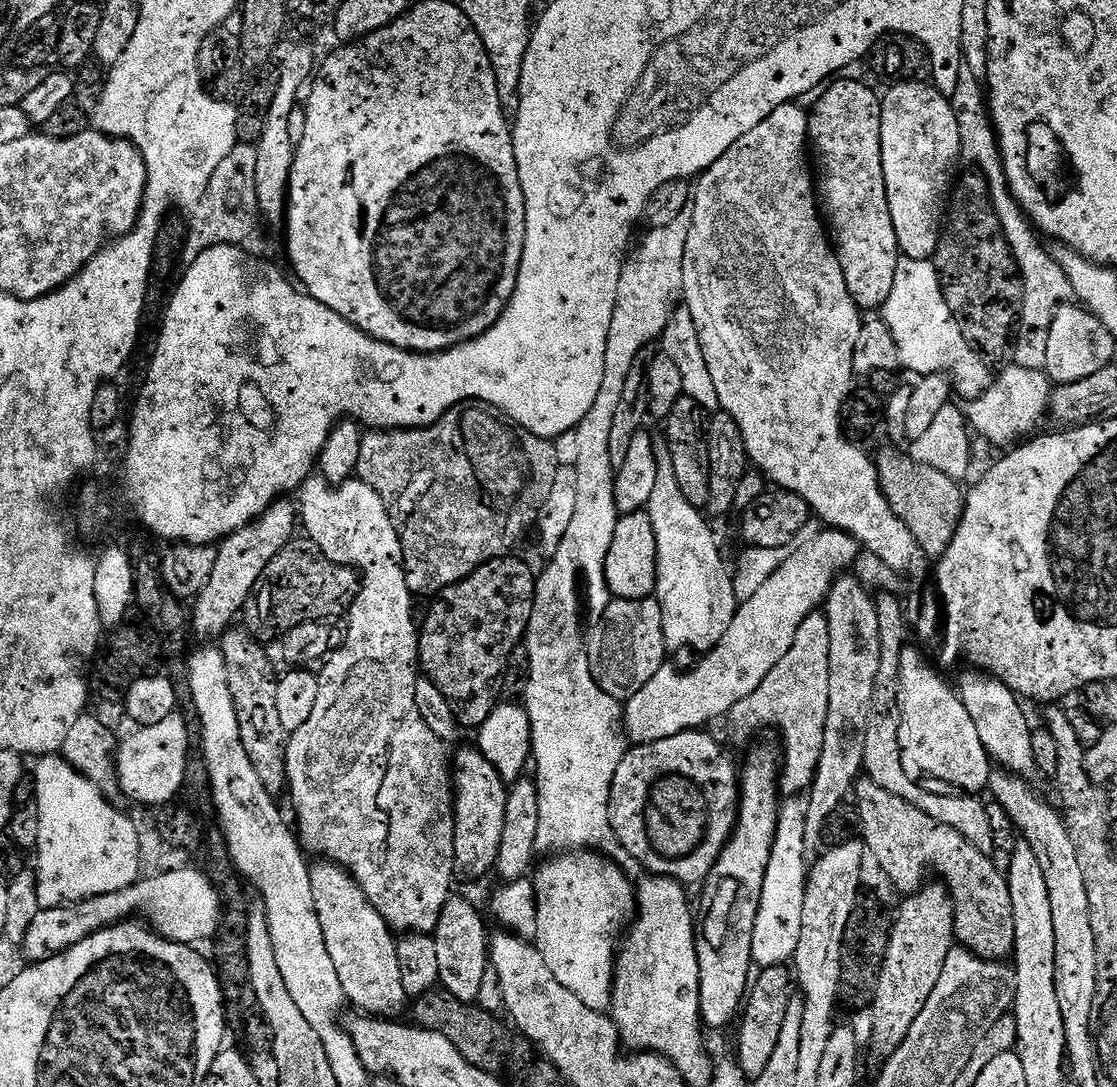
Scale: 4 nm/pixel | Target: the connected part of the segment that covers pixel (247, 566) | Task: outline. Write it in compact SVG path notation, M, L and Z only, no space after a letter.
M291 499L277 500L259 519L236 531L219 545L210 580L194 600L196 609L192 608L190 612L191 631L195 635L223 637L233 627L232 619L239 614L247 600L249 603L266 566L293 540L297 533L295 530L298 530L298 510L288 500Z

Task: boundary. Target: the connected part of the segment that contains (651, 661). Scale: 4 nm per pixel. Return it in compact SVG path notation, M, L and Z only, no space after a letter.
M649 598L635 602L609 603L603 616L599 617L598 627L591 633L588 644L588 661L592 676L598 682L600 689L621 702L627 701L629 696L638 694L638 690L642 690L642 686L652 684L660 676L660 667L666 663L664 619L659 600Z

